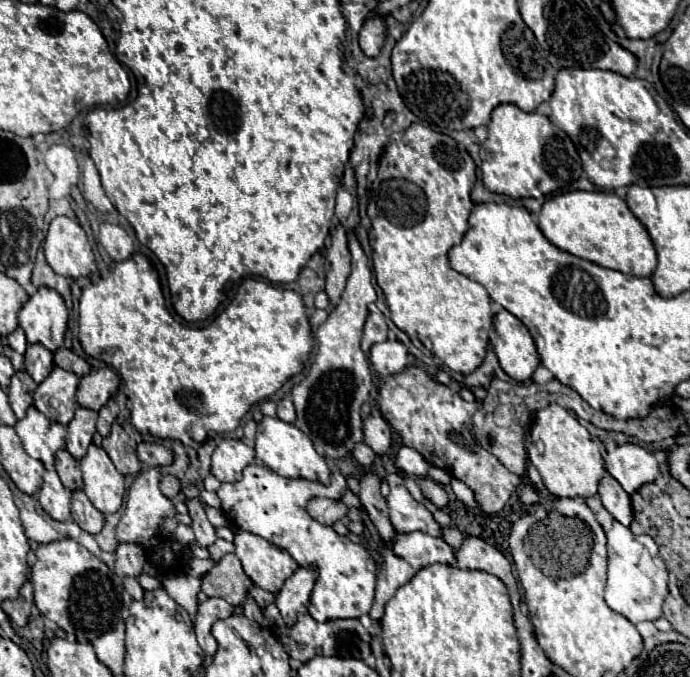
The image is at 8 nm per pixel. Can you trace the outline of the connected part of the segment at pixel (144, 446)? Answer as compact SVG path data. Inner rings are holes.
M155 442L137 444L137 456L147 466L167 466L173 462L173 452Z

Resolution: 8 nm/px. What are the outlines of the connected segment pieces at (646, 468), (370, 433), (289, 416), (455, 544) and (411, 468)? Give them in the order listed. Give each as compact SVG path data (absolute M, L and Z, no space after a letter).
M639 444L617 446L607 454L605 468L627 494L635 494L643 484L649 484L659 476L657 458Z
M369 416L363 422L363 442L373 448L377 456L383 456L391 446L391 430L389 424L381 416Z
M283 398L277 402L277 418L289 424L295 424L295 408L289 398Z
M443 528L443 540L453 548L457 550L461 546L461 540L463 540L463 534L457 530L457 528Z
M403 446L399 450L395 464L407 476L427 476L427 468L429 468L429 464L425 462L425 458L417 450L407 448L407 446Z

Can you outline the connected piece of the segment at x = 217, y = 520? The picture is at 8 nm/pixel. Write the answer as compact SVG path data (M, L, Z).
M203 502L202 504L203 507L205 508L208 520L215 528L226 526L230 528L233 532L235 531L234 526L231 525L231 523L229 522L229 520L227 519L227 517L225 516L225 514L220 508L216 509L216 508L208 507Z

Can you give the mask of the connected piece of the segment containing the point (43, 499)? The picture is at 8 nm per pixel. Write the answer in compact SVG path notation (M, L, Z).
M45 470L43 486L37 494L41 508L53 520L69 520L71 518L71 492L63 488L55 470Z

